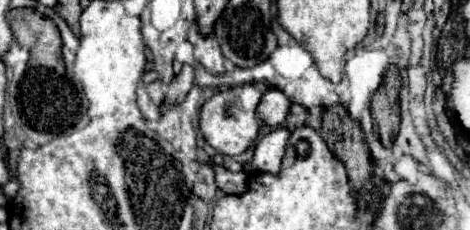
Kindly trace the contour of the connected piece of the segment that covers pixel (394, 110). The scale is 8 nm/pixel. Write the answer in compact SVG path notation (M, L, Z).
M390 65L390 75L386 75L384 85L372 95L372 119L376 121L376 131L384 147L392 145L400 127L400 87L400 71L396 65Z

